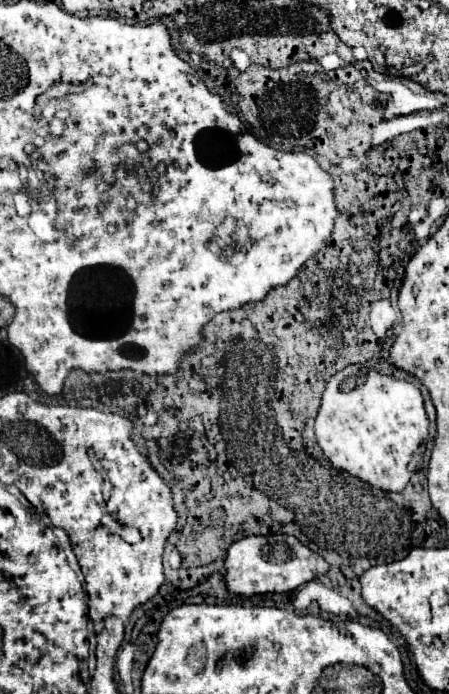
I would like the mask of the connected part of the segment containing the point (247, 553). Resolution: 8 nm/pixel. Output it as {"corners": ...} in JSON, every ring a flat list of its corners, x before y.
{"corners":[[246,536,228,548,226,584,232,594,288,594,298,586,320,578,328,572,330,564,308,546,300,544,294,536]]}

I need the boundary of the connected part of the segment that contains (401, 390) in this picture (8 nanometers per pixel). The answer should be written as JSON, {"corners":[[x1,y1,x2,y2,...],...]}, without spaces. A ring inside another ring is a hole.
{"corners":[[352,364,330,378,314,430,318,446,334,468,374,488,400,492,412,476,408,462,428,436,428,416,422,394,414,384]]}

